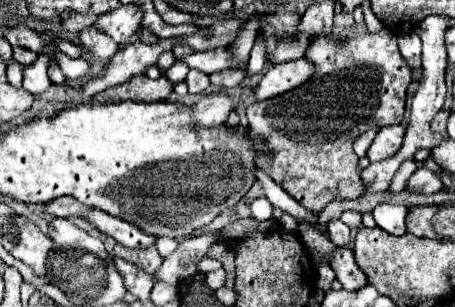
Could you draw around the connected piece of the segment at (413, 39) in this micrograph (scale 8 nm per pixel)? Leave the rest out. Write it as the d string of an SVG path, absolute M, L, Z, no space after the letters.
M414 30L398 36L398 47L401 55L407 61L408 65L416 70L421 69L422 43L420 37Z

